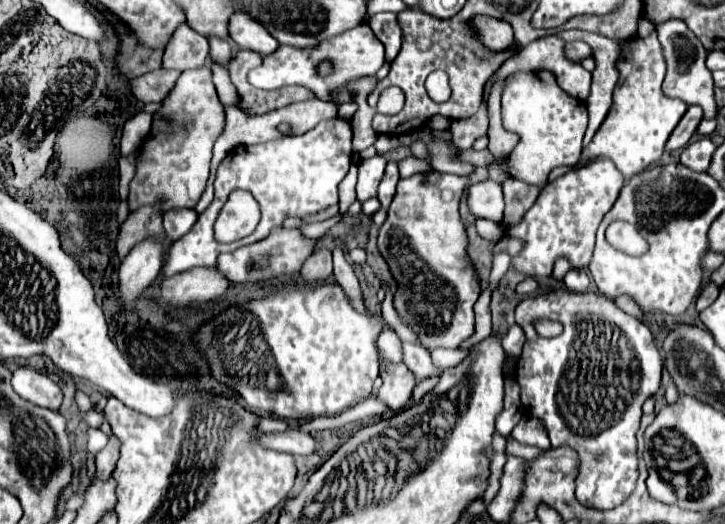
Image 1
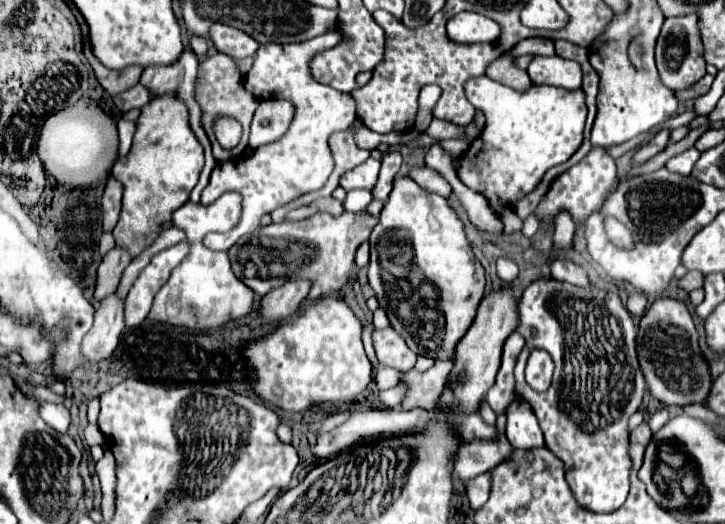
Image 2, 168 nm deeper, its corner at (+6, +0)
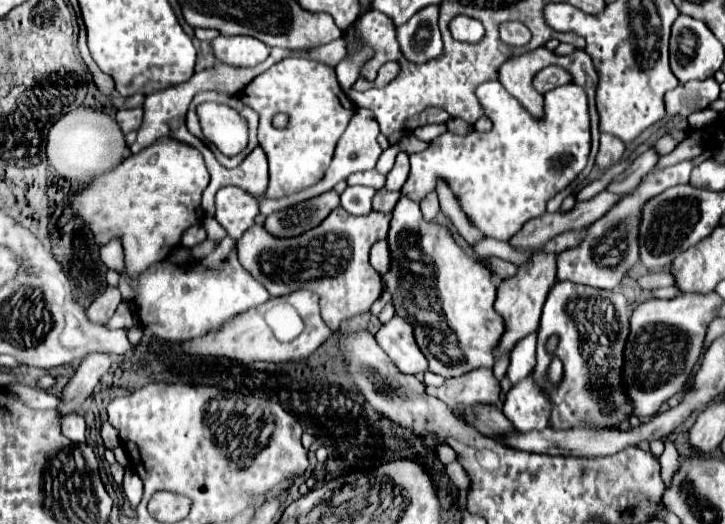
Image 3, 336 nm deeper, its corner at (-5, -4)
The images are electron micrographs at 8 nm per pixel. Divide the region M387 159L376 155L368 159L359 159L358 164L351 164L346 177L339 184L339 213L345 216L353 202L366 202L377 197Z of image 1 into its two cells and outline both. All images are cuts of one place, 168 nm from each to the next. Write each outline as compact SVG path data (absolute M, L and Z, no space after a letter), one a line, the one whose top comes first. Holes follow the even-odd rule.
M376 155L368 159L359 159L357 164L357 183L355 186L357 201L366 202L377 197L379 184L382 181L387 159Z
M351 164L346 177L339 184L339 213L345 216L348 208L353 202L357 202L356 186L357 183L357 165Z

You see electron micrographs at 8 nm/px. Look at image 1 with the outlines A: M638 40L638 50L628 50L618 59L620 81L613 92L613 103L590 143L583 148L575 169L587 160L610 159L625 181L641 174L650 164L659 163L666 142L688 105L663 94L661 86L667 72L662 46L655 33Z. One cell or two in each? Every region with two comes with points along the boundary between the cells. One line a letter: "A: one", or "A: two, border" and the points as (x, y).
A: one

